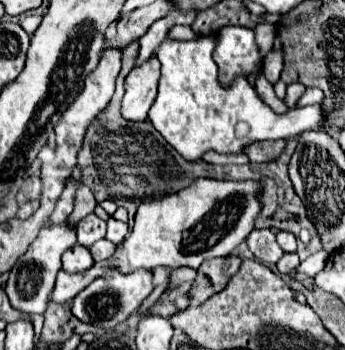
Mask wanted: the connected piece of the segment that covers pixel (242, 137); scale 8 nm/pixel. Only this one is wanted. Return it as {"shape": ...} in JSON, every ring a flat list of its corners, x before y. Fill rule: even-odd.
{"shape":[[199,37,195,41,167,39,157,51,161,63,159,93,147,119,181,157,193,163,207,151,243,153,245,147,255,141,289,139,309,129,321,129,327,119,321,105,289,109,277,115,259,99,247,83,247,77,237,77,229,89,223,89,217,79,217,65,211,57,213,49,215,37]]}

